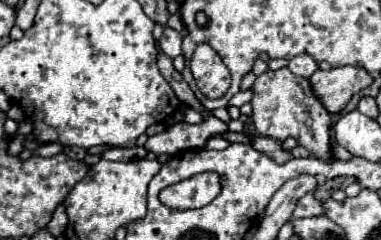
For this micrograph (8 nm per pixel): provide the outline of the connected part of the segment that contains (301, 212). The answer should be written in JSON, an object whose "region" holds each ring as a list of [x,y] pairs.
{"region":[[[307,193],[297,201],[293,217],[301,219],[301,217],[313,217],[313,215],[323,215],[323,207],[321,207],[321,201],[313,197],[313,193]]]}

